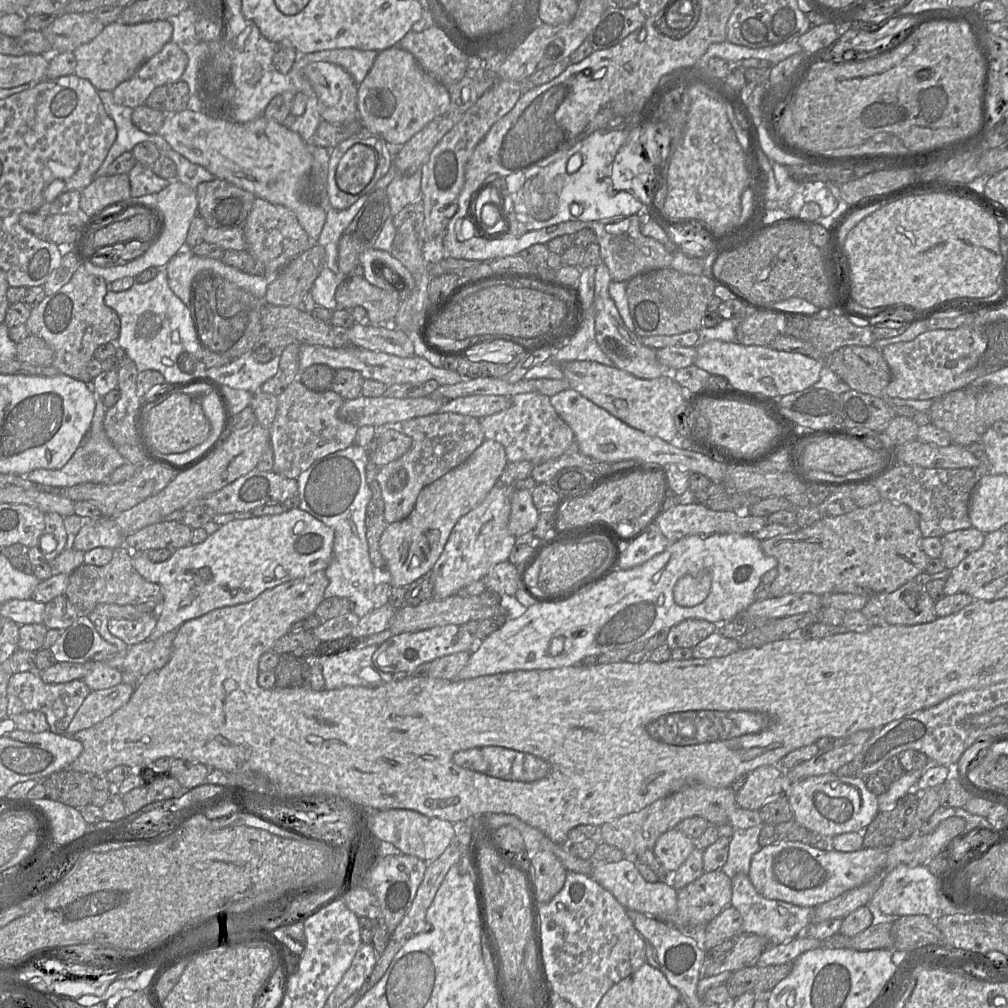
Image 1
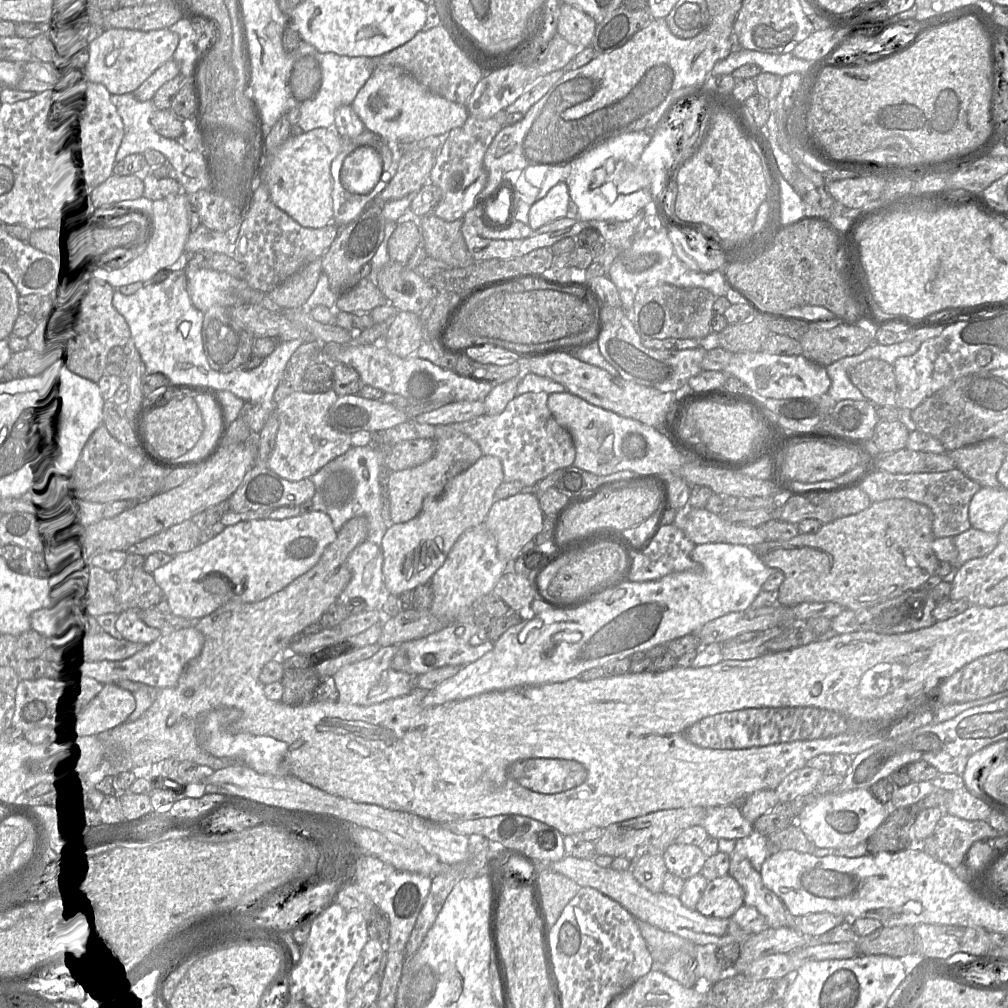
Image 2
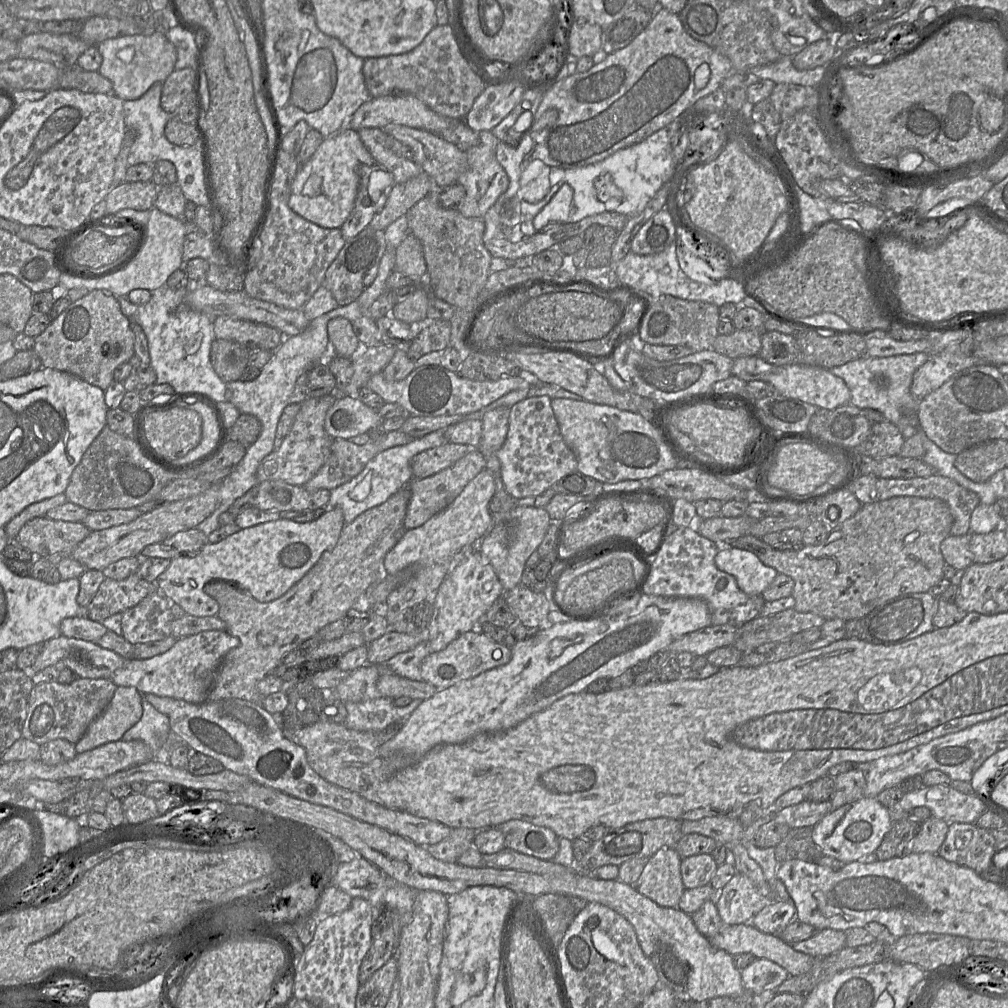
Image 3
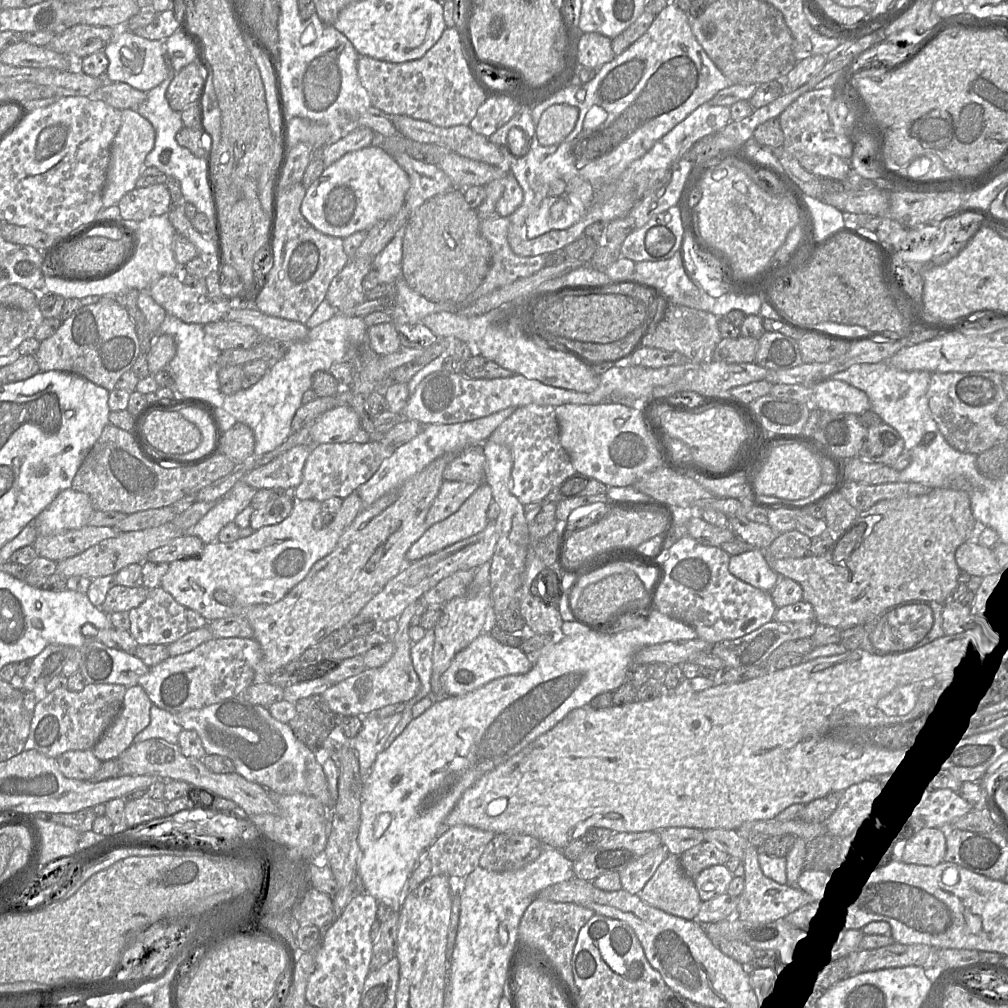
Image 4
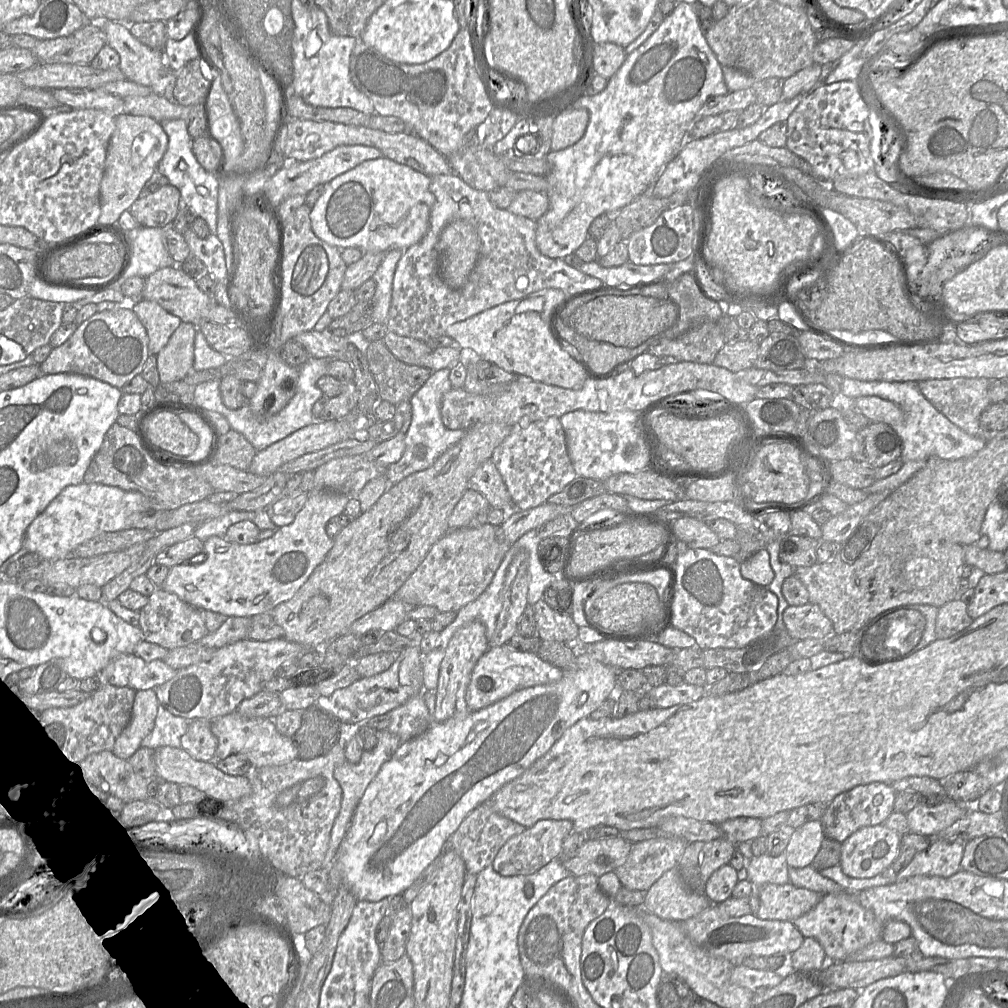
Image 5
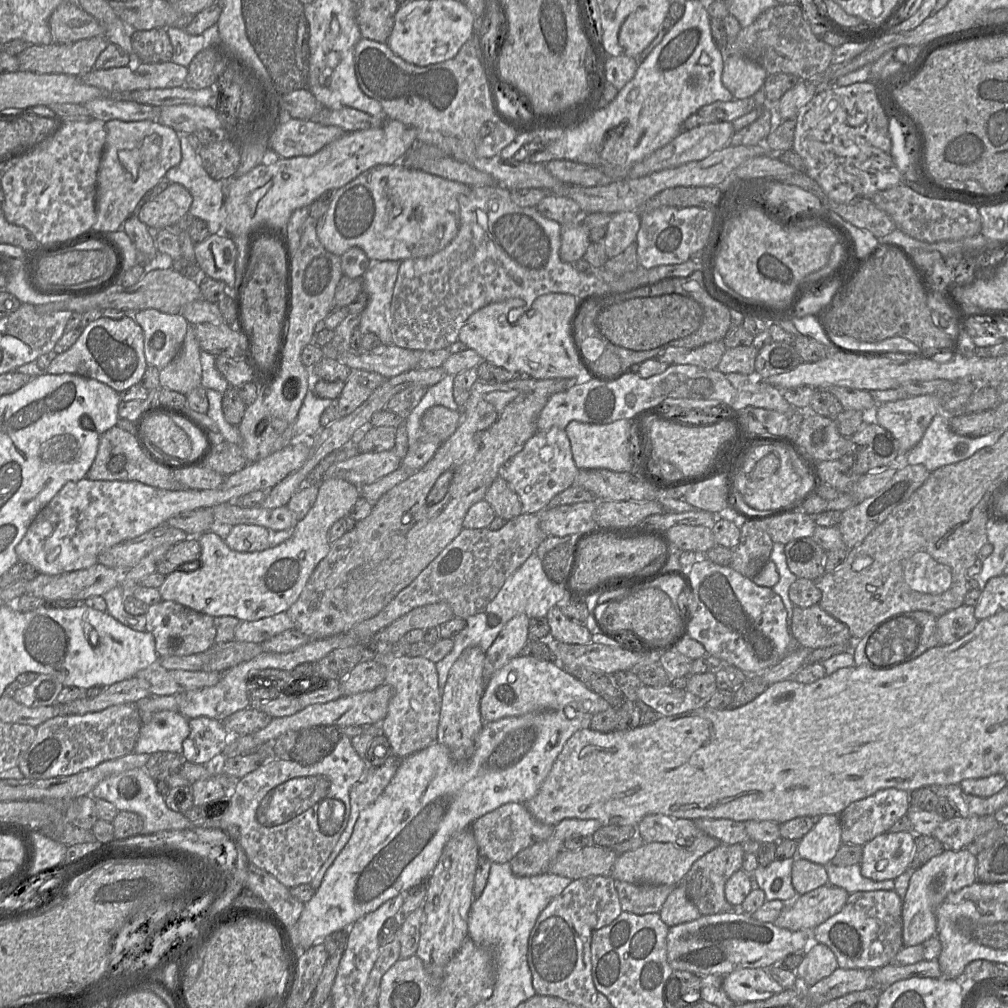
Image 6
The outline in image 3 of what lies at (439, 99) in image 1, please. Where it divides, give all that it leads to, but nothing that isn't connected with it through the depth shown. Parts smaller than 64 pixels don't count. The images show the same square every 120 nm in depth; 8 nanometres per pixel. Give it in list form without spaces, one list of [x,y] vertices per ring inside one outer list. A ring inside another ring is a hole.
[[[386,95],[377,98],[370,98],[363,103],[352,115],[349,121],[349,128],[358,131],[362,128],[383,128],[384,126],[396,123],[407,127],[425,130],[434,134],[451,128],[463,120],[441,116],[432,111],[422,101],[413,95]]]

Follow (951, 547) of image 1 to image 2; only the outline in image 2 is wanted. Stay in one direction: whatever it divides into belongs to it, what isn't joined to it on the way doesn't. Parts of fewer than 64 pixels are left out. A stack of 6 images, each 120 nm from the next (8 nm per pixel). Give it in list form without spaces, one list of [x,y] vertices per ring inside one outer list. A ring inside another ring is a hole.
[[[974,528],[953,537],[957,548],[957,558],[951,563],[953,569],[960,568],[967,561],[990,554],[998,543],[995,533],[987,533]]]

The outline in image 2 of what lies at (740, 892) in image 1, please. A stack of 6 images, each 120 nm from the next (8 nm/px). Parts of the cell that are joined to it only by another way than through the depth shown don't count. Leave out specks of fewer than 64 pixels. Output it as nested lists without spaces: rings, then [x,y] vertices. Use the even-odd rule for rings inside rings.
[[[730,855],[729,875],[743,888],[744,905],[755,907],[766,919],[769,928],[787,926],[787,909],[780,898],[768,889],[749,860],[741,855]]]

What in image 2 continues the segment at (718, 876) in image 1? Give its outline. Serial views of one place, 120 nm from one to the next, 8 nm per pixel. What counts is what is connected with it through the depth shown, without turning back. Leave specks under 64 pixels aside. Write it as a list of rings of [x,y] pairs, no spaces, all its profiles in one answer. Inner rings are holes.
[[[727,874],[708,881],[696,910],[704,916],[731,918],[742,906],[744,906],[743,888]]]

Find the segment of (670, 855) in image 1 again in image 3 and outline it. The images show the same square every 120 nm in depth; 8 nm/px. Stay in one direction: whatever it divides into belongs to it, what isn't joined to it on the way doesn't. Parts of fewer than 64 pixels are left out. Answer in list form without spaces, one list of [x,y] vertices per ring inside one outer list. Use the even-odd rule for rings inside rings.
[[[711,854],[693,855],[681,860],[682,881],[686,889],[710,884],[718,865]]]

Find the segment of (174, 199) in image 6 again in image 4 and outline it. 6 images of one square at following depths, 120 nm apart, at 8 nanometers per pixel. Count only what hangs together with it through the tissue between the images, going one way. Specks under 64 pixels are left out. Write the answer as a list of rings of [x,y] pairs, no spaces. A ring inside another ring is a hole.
[[[166,184],[134,188],[118,202],[122,219],[140,222],[148,217],[167,215],[171,209],[171,195]]]

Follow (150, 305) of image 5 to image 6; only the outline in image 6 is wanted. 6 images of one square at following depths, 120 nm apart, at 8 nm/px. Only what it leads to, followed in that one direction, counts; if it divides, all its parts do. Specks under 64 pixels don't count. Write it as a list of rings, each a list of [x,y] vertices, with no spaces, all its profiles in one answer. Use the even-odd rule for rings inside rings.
[[[155,309],[134,313],[134,320],[144,333],[147,366],[159,370],[177,356],[191,325],[181,314],[167,314]]]

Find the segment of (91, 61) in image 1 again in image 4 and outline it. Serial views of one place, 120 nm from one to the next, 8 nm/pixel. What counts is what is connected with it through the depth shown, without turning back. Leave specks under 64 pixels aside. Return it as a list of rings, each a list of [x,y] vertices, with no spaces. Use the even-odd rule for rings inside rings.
[[[124,27],[117,30],[114,41],[103,51],[108,58],[105,78],[109,82],[123,82],[137,90],[148,92],[168,77],[169,71],[163,55],[163,41],[138,36]]]

